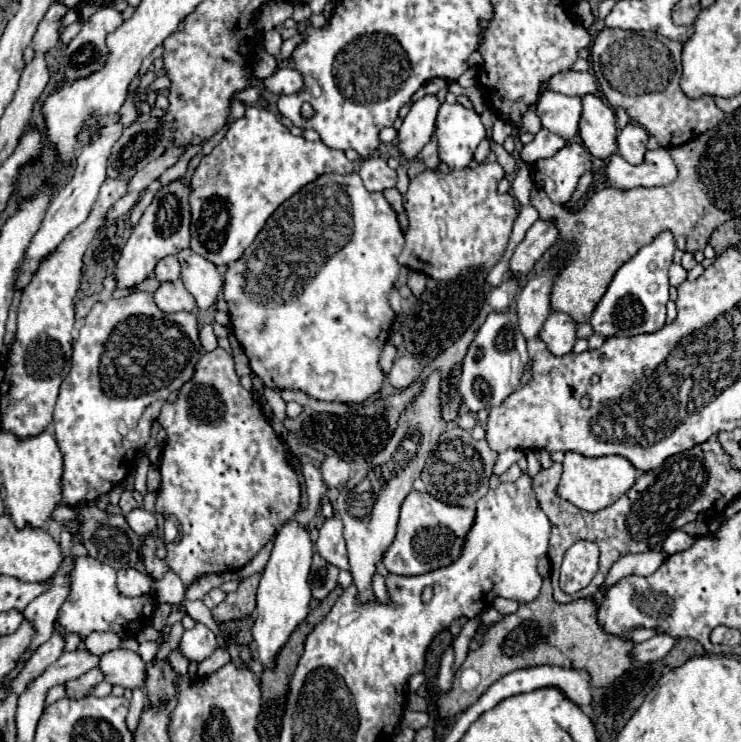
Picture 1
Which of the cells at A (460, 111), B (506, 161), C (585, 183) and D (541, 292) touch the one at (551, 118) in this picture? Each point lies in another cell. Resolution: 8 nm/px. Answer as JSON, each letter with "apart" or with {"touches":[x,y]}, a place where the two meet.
{"A":"apart","B":"apart","C":"apart","D":"apart"}

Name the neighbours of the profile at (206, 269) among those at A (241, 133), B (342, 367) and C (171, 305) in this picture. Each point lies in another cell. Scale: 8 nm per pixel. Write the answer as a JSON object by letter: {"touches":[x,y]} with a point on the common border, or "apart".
{"A":{"touches":[202,256]},"B":{"touches":[222,285]},"C":{"touches":[189,292]}}

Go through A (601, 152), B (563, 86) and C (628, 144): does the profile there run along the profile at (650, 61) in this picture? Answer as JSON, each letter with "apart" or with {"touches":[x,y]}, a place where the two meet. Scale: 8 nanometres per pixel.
{"A":{"touches":[605,101]},"B":{"touches":[595,81]},"C":{"touches":[641,126]}}

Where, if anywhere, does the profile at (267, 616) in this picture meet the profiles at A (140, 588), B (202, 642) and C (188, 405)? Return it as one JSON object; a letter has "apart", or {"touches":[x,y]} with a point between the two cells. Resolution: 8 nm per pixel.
{"A":"apart","B":"apart","C":{"touches":[278,526]}}

